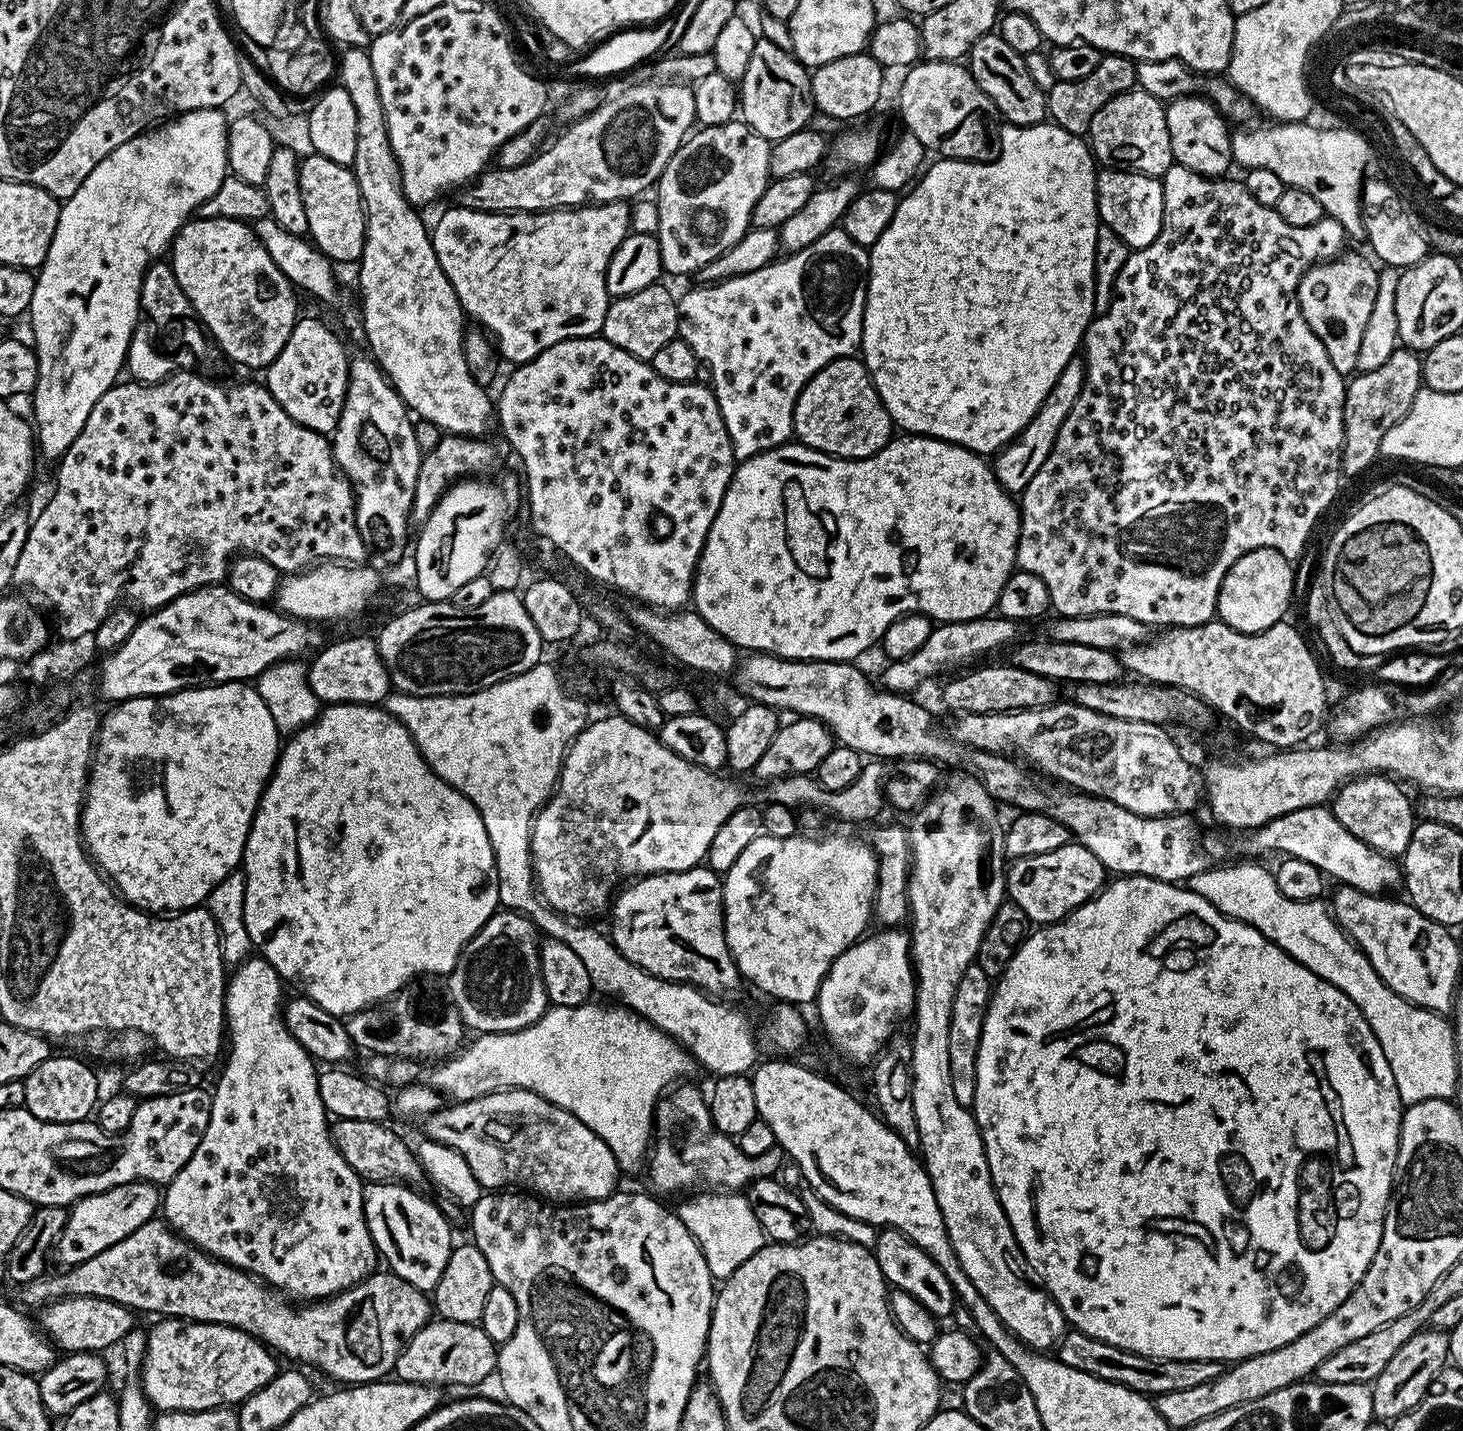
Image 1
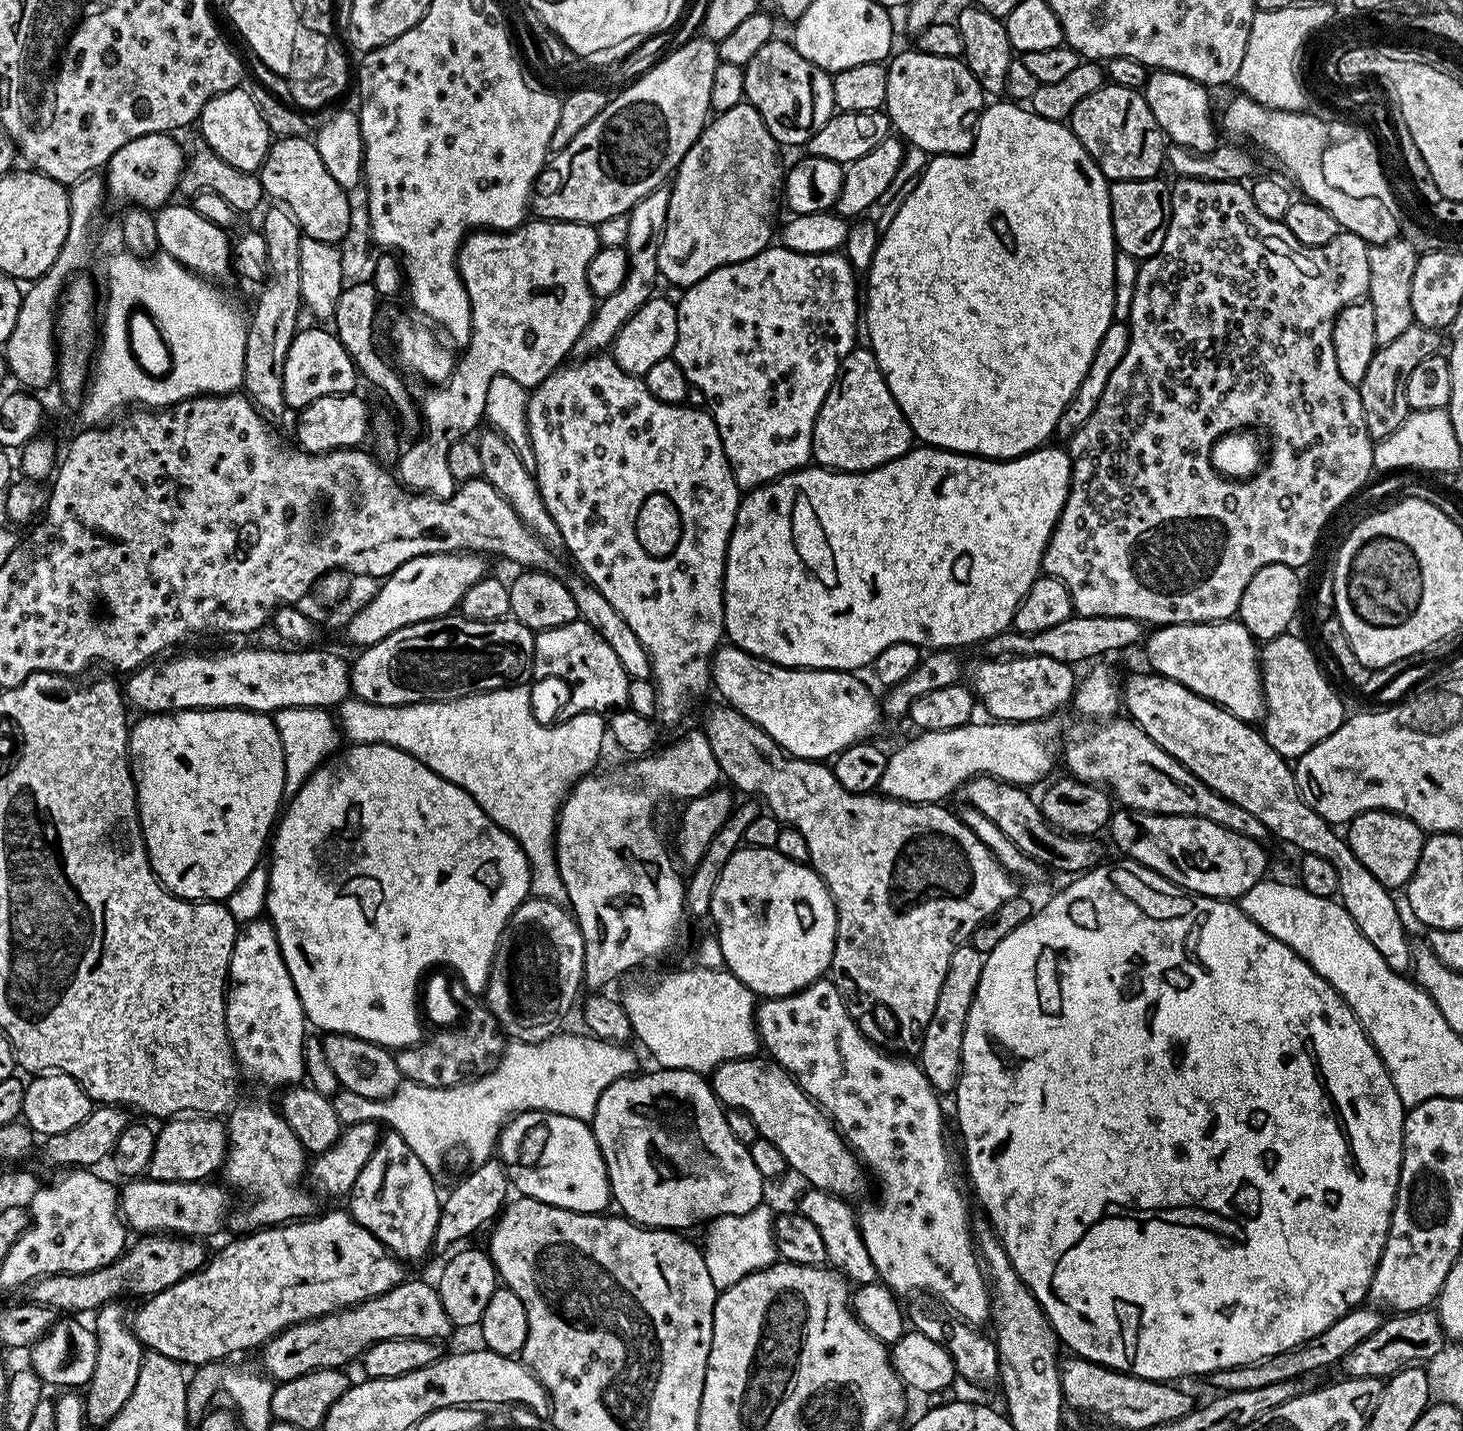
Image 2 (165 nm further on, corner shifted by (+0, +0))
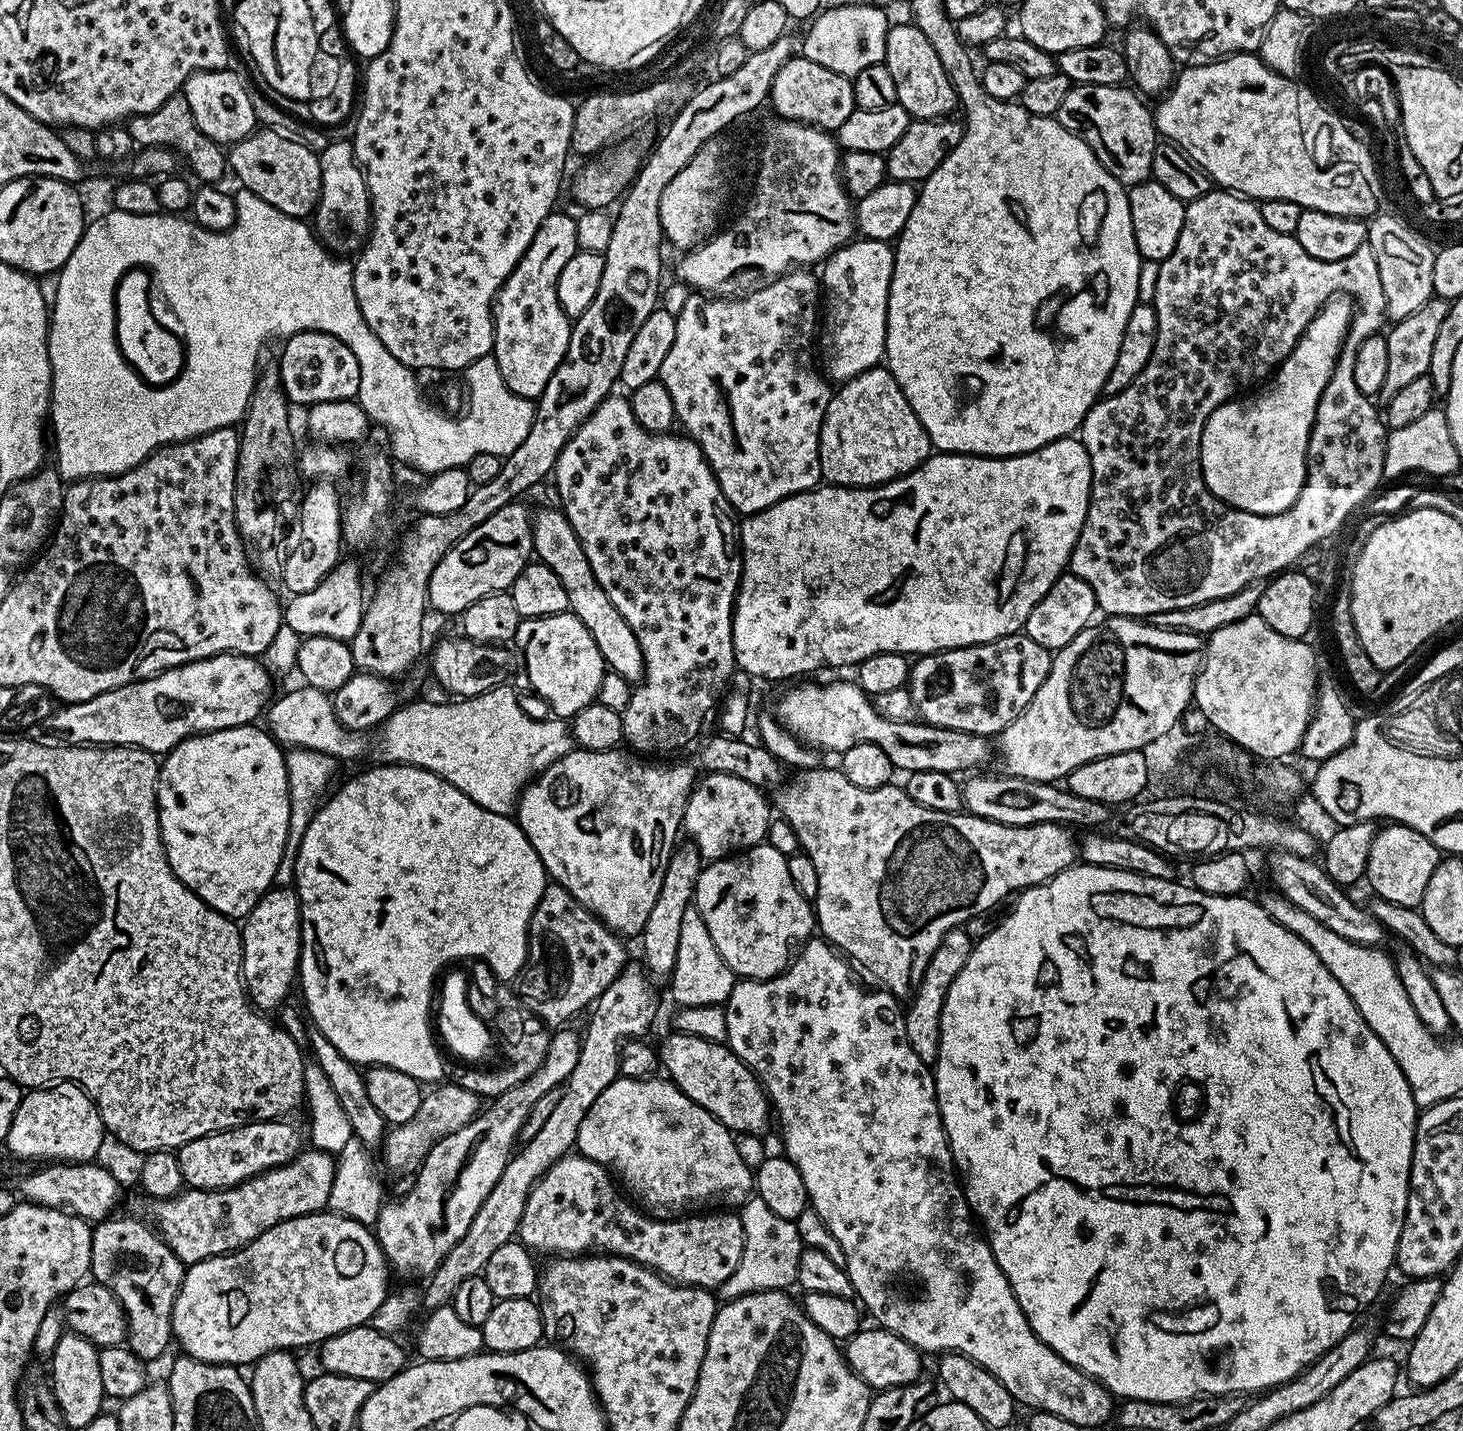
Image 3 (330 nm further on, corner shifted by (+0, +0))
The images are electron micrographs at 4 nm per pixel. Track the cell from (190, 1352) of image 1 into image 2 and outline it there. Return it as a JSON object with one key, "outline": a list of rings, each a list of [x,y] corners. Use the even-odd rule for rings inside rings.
{"outline":[[[405,1278],[398,1286],[351,1308],[341,1308],[339,1312],[331,1312],[319,1320],[305,1320],[302,1324],[290,1326],[263,1345],[259,1355],[264,1363],[263,1371],[273,1381],[279,1382],[323,1368],[347,1369],[351,1360],[359,1361],[364,1351],[380,1340],[406,1338],[441,1342],[451,1332],[454,1332],[454,1325],[442,1306],[437,1285]]]}

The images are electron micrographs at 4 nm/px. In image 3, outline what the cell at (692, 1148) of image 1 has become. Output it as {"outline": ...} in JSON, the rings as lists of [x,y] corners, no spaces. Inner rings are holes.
{"outline":[[[617,1078],[610,1086],[606,1086],[606,1090],[602,1090],[602,1094],[598,1094],[594,1106],[590,1106],[586,1118],[582,1118],[582,1126],[578,1126],[576,1148],[578,1149],[579,1155],[590,1158],[594,1162],[598,1162],[602,1167],[607,1168],[613,1177],[618,1178],[619,1183],[635,1197],[639,1207],[647,1210],[657,1218],[672,1218],[676,1215],[687,1213],[689,1210],[739,1209],[753,1195],[754,1172],[753,1169],[746,1166],[746,1162],[742,1162],[742,1157],[738,1155],[736,1136],[729,1132],[727,1126],[725,1126],[721,1120],[716,1120],[706,1109],[698,1106],[698,1102],[690,1099],[678,1085],[672,1083],[672,1081],[667,1078],[663,1079],[662,1082],[662,1084],[654,1085],[648,1084],[652,1082],[649,1082],[647,1079],[629,1080],[627,1078]]]}

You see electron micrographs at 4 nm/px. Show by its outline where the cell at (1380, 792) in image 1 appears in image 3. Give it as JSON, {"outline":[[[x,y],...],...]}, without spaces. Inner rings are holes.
{"outline":[[[1388,822],[1384,829],[1377,831],[1368,847],[1367,883],[1372,883],[1375,895],[1386,902],[1394,902],[1398,906],[1420,908],[1427,882],[1442,859],[1440,849],[1435,848],[1418,830],[1405,824]]]}

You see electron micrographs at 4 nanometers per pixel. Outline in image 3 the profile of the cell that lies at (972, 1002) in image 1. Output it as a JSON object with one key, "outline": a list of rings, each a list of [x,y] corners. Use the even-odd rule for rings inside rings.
{"outline":[[[963,927],[950,930],[946,938],[934,950],[930,962],[926,966],[926,974],[922,982],[916,987],[910,999],[907,1001],[908,1013],[902,1017],[902,1023],[906,1030],[906,1038],[910,1046],[914,1046],[914,1054],[922,1058],[922,1062],[929,1066],[935,1065],[938,1046],[940,1045],[940,1023],[942,1022],[942,1006],[946,1002],[946,994],[950,990],[950,982],[958,978],[958,970],[966,966],[966,958],[970,958],[973,941]]]}

